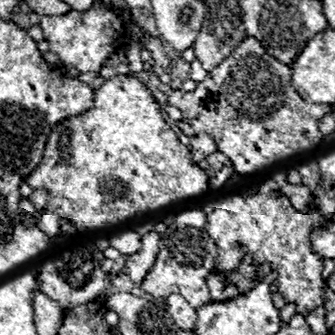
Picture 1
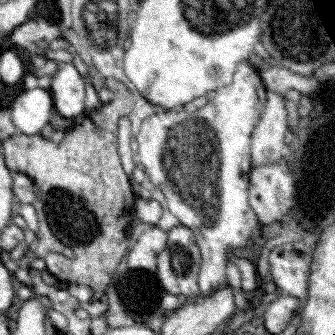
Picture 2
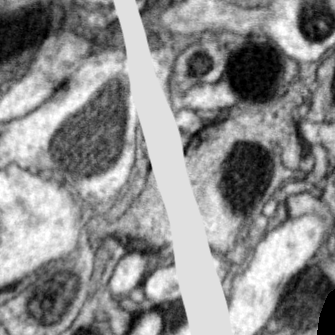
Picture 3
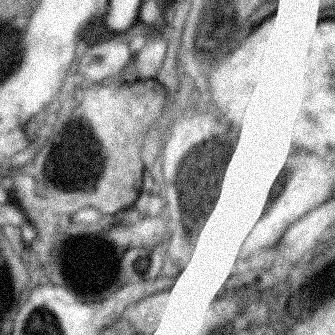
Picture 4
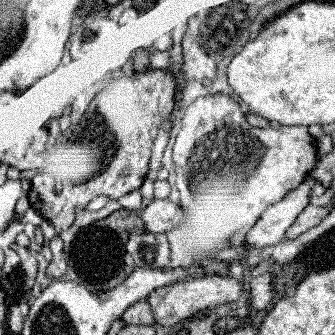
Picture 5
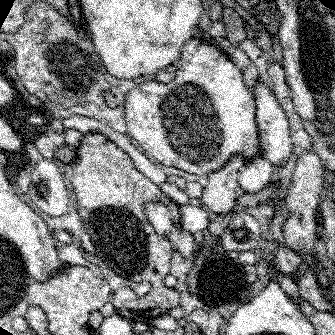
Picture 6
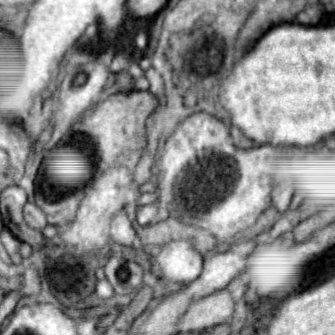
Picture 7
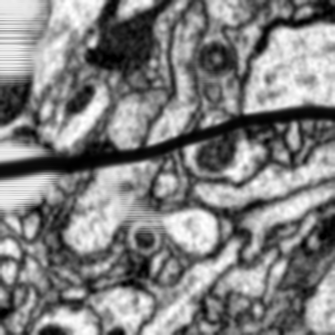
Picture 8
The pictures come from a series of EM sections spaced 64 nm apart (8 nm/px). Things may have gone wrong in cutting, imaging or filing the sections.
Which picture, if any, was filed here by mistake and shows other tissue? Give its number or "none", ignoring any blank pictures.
1

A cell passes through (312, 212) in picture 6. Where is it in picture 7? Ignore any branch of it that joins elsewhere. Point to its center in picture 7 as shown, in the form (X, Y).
(204, 315)

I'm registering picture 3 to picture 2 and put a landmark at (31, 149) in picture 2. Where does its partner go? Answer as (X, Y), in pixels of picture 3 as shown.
(226, 249)

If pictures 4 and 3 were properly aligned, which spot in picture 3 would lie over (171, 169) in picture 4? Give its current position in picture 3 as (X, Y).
(125, 158)

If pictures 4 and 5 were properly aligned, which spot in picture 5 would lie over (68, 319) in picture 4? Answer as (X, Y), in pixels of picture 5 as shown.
(78, 310)

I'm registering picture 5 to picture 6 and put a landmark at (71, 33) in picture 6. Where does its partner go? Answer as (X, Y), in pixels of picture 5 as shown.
(255, 15)

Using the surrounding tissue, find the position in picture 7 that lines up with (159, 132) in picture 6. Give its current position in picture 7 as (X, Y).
(181, 158)

